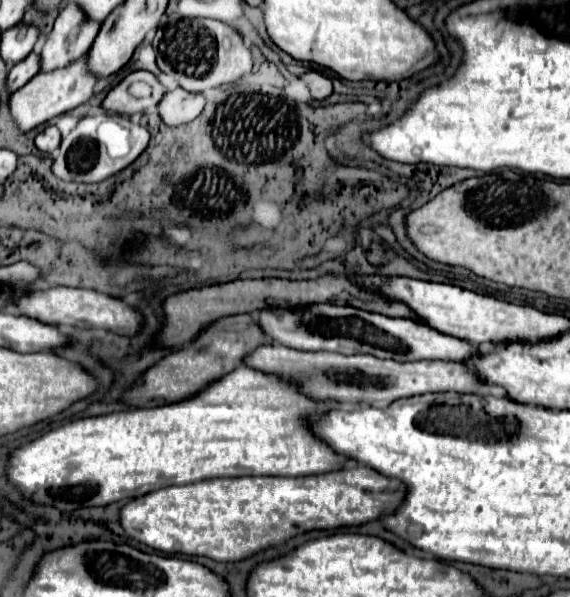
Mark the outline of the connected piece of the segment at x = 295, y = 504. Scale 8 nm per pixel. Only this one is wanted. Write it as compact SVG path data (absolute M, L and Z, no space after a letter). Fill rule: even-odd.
M346 464L342 470L314 474L314 476L240 476L240 478L208 478L184 486L166 486L130 500L120 508L120 526L124 532L164 554L208 556L218 562L242 560L258 550L276 546L296 534L308 530L328 530L338 526L358 526L362 522L378 520L390 508L400 504L402 484L394 478L380 476L364 464Z

